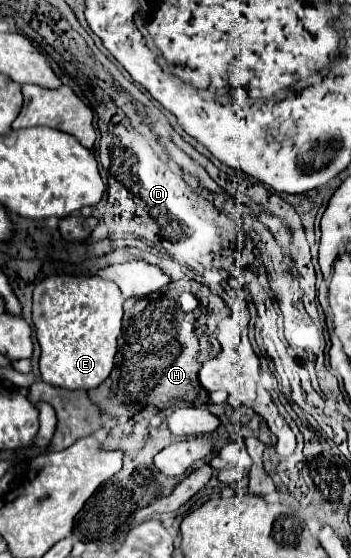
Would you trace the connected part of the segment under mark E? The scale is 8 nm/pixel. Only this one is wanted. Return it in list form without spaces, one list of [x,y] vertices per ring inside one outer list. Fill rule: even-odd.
[[[51,275],[37,283],[33,291],[33,325],[35,335],[41,345],[41,379],[45,383],[65,387],[65,389],[93,389],[107,379],[113,369],[115,353],[117,353],[117,337],[121,335],[121,319],[123,319],[123,293],[113,281],[101,279],[97,275],[91,277],[75,277],[75,275]]]

